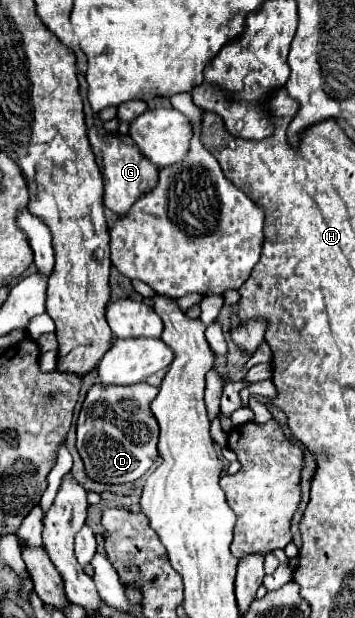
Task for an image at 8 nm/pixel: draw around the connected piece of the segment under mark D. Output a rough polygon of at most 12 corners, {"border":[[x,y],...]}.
{"border":[[97,383],[77,421],[89,479],[133,483],[157,459],[157,387]]}

